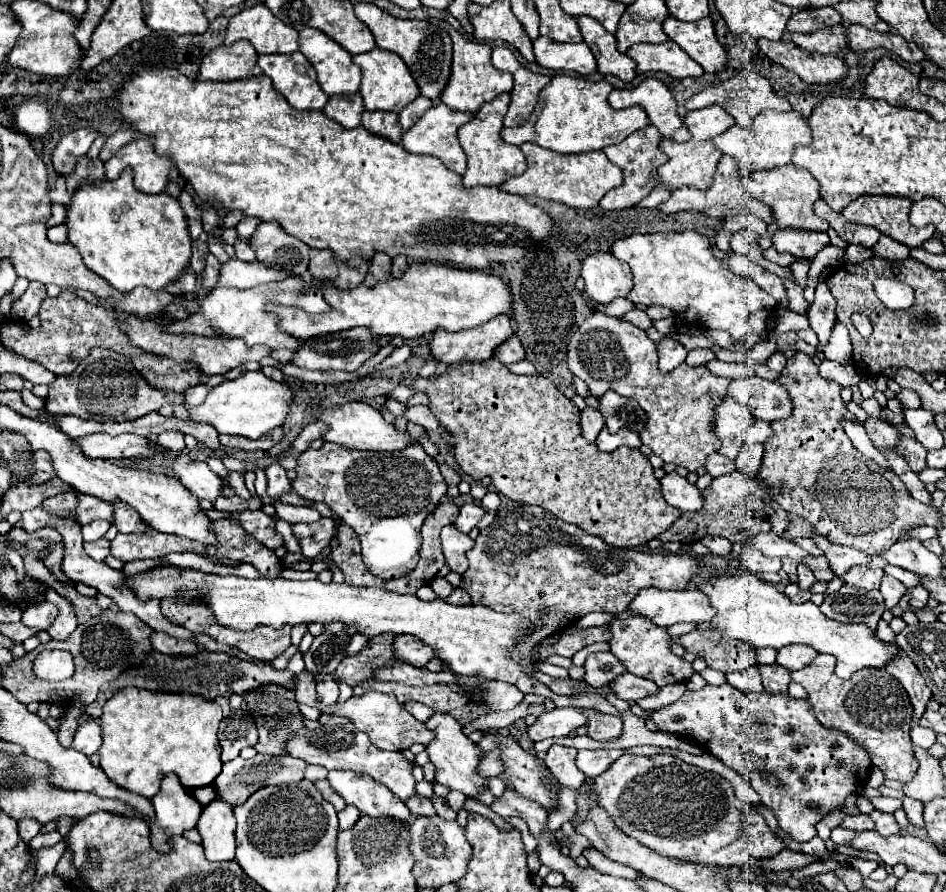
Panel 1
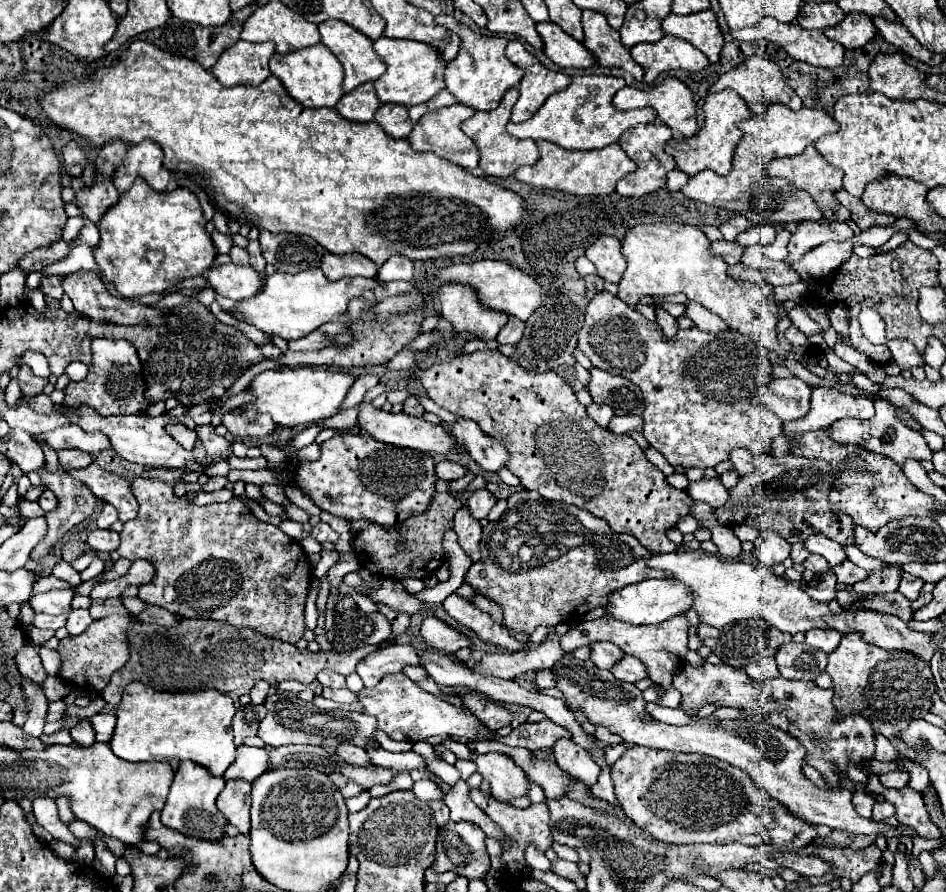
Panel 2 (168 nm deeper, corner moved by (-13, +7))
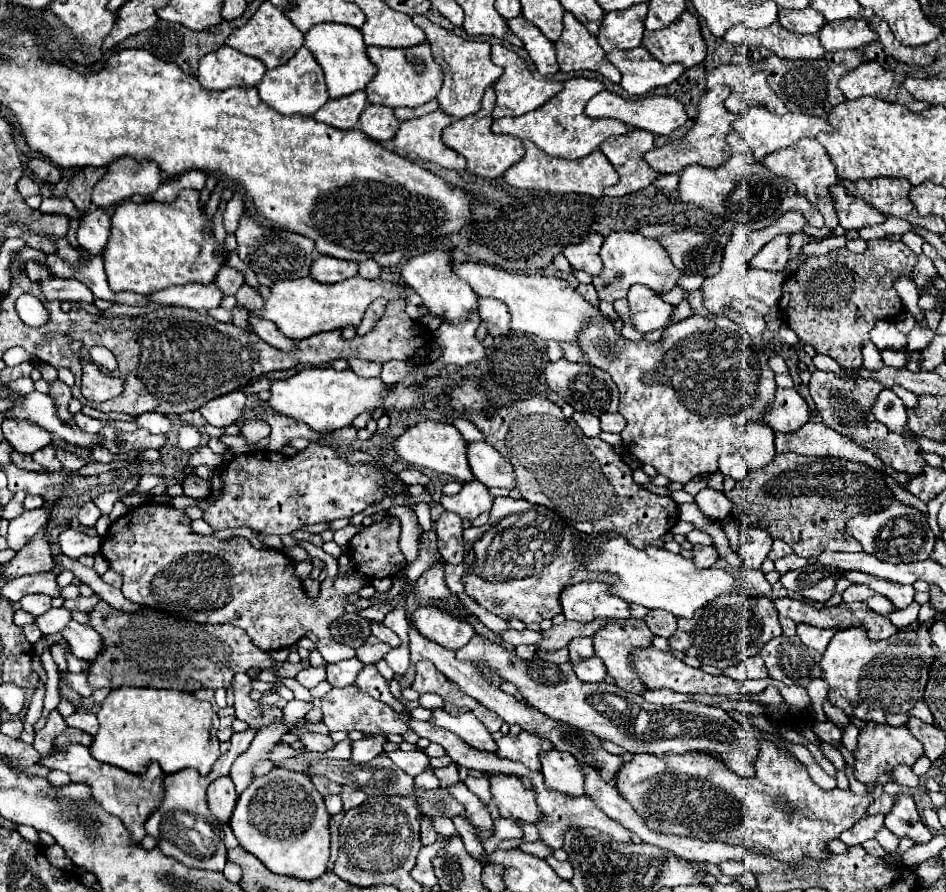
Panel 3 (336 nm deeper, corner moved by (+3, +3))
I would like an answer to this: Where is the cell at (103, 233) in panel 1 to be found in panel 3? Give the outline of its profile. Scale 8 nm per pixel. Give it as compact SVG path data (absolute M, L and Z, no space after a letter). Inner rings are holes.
M184 190L178 196L178 200L172 204L160 204L160 202L120 204L112 216L112 234L102 254L106 262L106 276L108 276L110 288L114 292L130 290L138 294L152 294L170 286L182 286L190 282L212 284L216 280L218 270L226 264L230 250L224 244L220 244L212 232L208 234L206 226L208 226L208 218L200 208L200 192L196 190Z

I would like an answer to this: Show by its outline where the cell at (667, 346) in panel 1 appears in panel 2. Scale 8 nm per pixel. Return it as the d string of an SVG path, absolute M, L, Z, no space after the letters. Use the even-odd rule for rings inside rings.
M658 308L656 310L656 322L660 324L660 328L662 328L662 332L664 332L664 336L666 336L666 340L674 340L674 336L678 334L678 330L680 330L680 326L678 326L678 320L676 318L672 318L666 310L662 310L662 308Z

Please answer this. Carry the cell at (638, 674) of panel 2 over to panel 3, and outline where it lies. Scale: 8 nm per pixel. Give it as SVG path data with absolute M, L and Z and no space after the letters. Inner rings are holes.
M598 656L580 660L580 662L572 662L572 668L574 668L574 674L578 676L578 680L582 680L582 682L600 682L606 678L606 668Z

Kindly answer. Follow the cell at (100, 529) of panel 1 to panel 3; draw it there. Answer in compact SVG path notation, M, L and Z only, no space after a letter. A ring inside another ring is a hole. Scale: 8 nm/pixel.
M84 502L80 512L78 512L78 520L84 524L84 526L94 526L96 520L100 518L100 510L96 508L94 502Z

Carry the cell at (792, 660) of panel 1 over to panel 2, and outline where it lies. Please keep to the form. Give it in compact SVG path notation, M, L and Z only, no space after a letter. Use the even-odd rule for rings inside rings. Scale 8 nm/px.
M812 628L812 630L806 632L806 640L804 642L808 646L812 646L812 648L818 648L818 650L830 654L832 650L836 650L836 646L840 644L840 640L842 640L842 634L836 632L836 630L832 630L832 628L828 628L828 630Z

